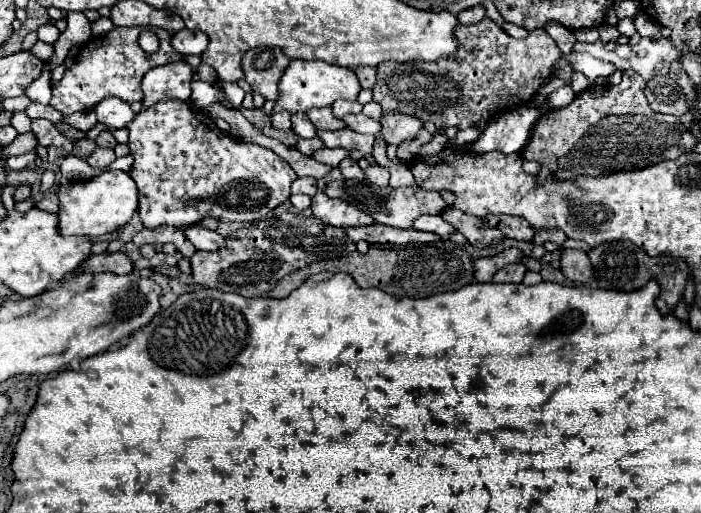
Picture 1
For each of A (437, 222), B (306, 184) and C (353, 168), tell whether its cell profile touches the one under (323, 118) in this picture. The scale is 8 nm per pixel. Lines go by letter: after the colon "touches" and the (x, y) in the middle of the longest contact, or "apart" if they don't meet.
A: apart
B: apart
C: apart

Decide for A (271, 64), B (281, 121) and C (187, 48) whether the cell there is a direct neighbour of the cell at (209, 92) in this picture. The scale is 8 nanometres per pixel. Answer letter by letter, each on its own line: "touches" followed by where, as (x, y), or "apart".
A: apart
B: apart
C: apart

